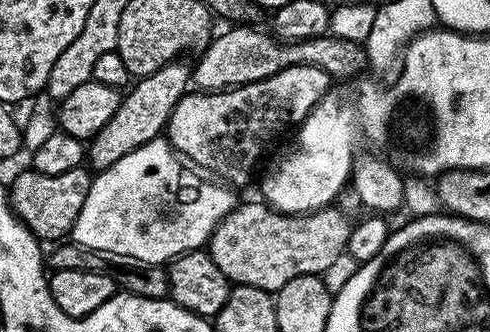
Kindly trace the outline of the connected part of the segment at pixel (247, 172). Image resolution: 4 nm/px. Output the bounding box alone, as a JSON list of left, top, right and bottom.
[166,67,330,189]

